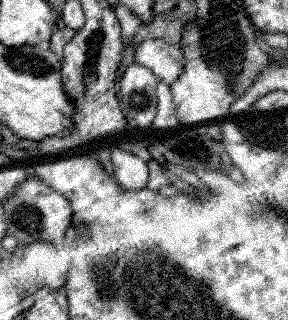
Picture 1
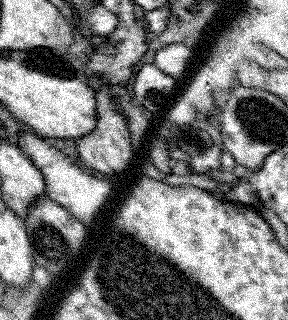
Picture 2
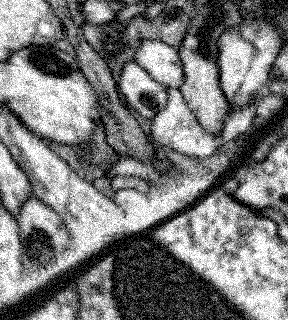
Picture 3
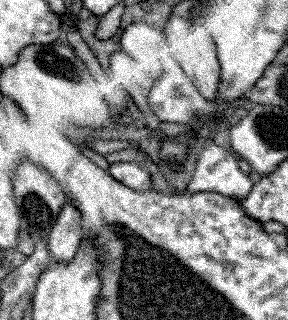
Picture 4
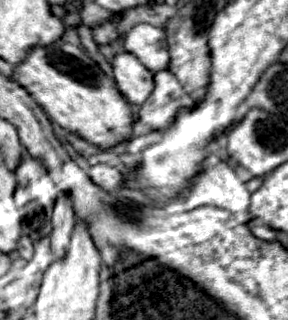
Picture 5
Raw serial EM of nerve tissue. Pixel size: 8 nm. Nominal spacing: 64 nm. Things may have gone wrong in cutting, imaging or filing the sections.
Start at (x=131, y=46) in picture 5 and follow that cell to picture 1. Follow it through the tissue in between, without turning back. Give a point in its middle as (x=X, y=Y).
(x=168, y=63)

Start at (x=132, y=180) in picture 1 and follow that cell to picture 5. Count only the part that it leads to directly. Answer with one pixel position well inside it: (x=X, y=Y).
(x=106, y=177)

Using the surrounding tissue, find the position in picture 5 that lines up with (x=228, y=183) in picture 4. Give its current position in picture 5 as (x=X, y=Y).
(x=227, y=194)

